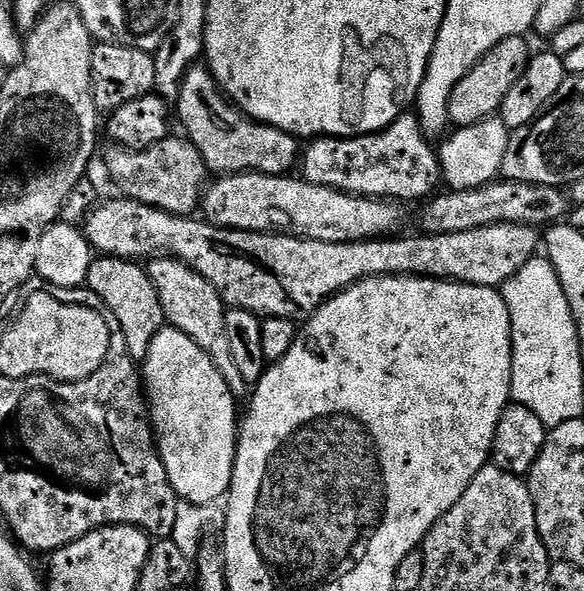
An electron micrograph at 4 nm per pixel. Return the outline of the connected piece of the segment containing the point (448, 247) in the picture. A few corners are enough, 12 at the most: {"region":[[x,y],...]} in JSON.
{"region":[[84,223],[111,259],[173,257],[227,308],[290,319],[382,275],[501,288],[540,231],[325,243]]}

